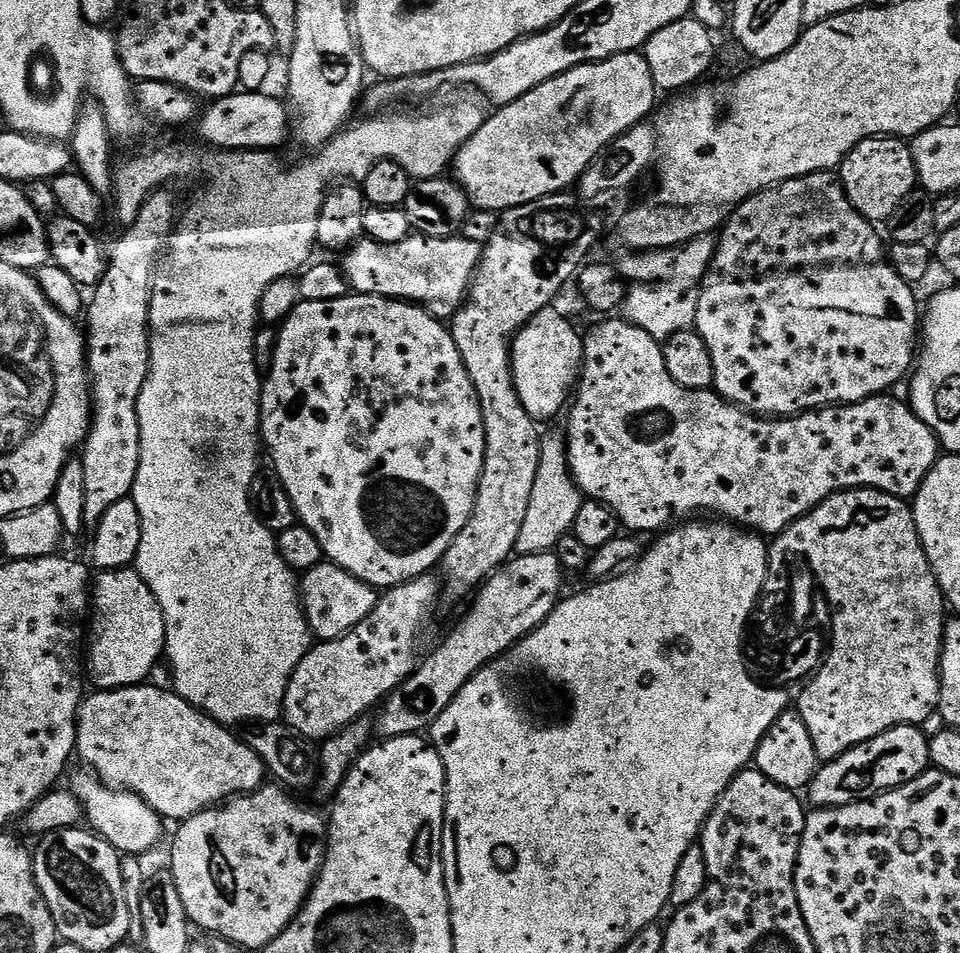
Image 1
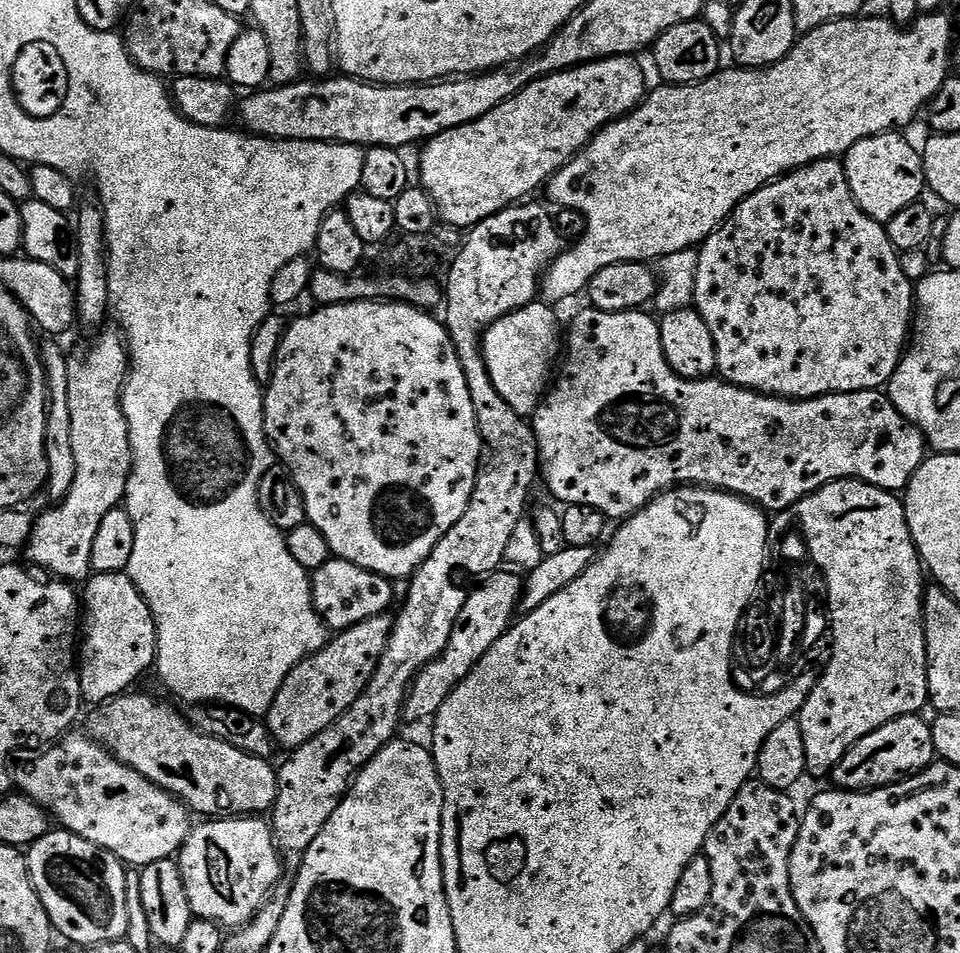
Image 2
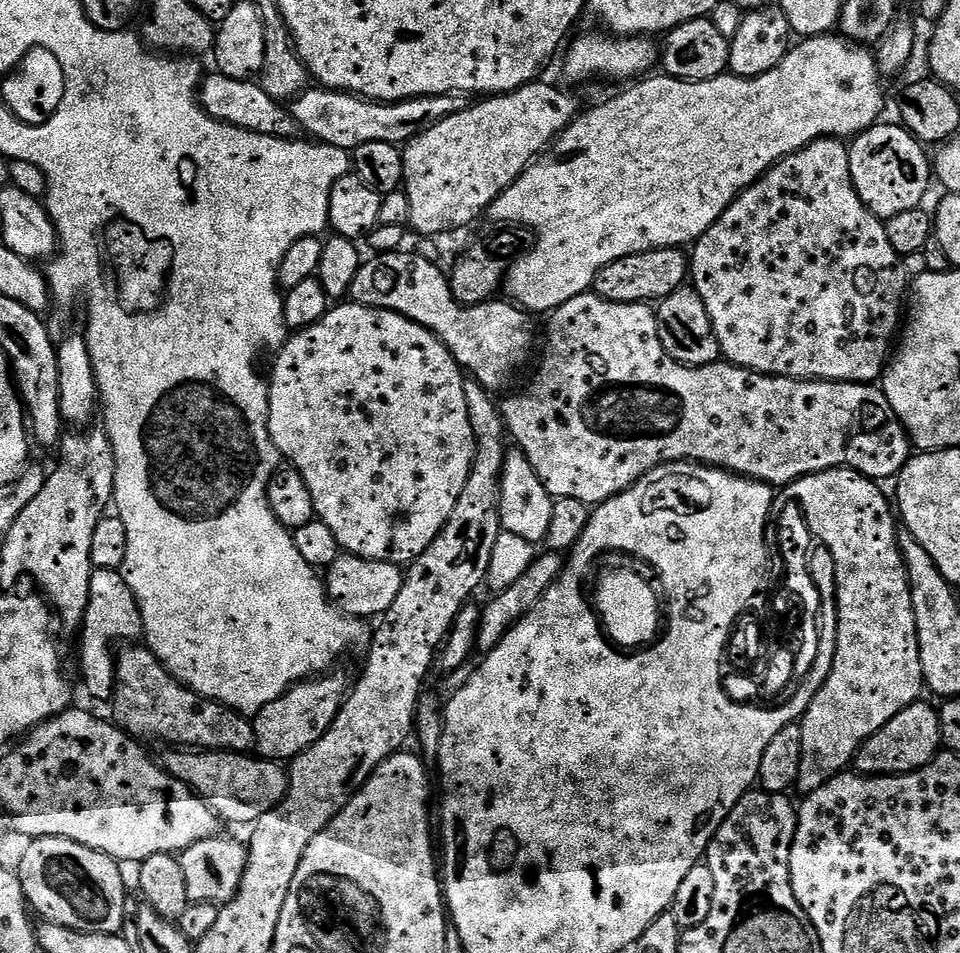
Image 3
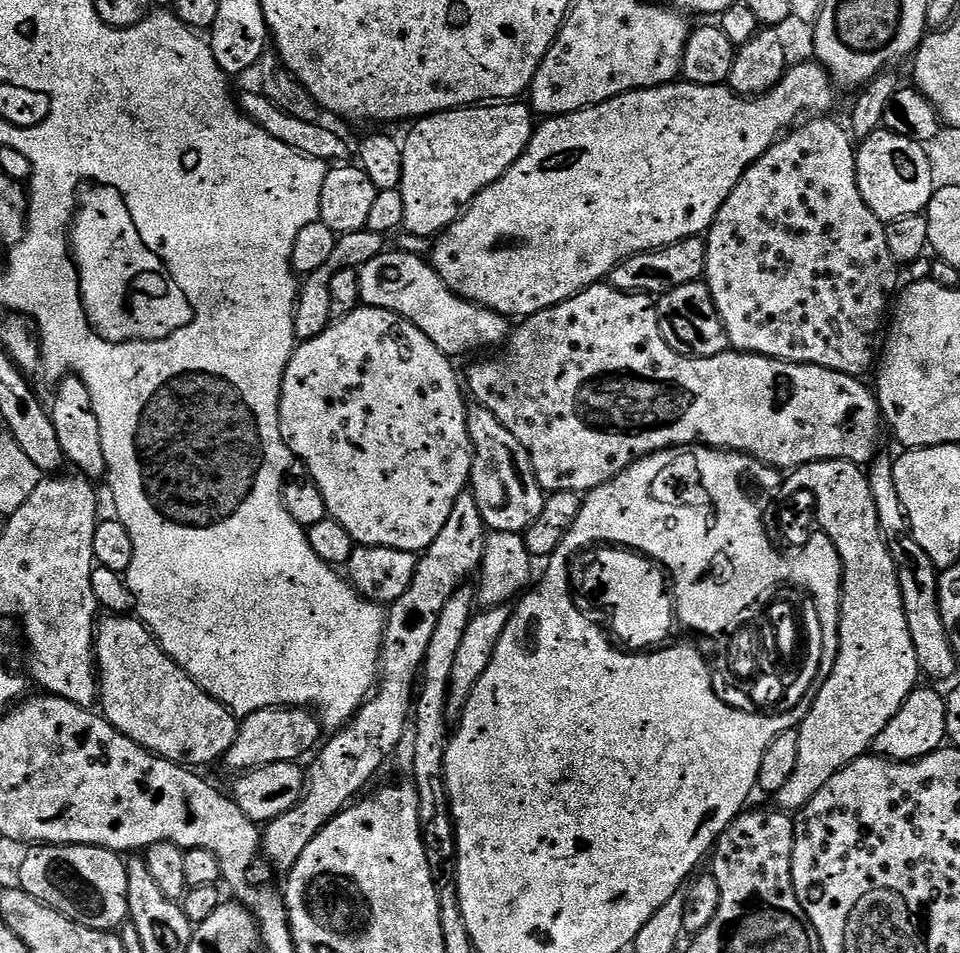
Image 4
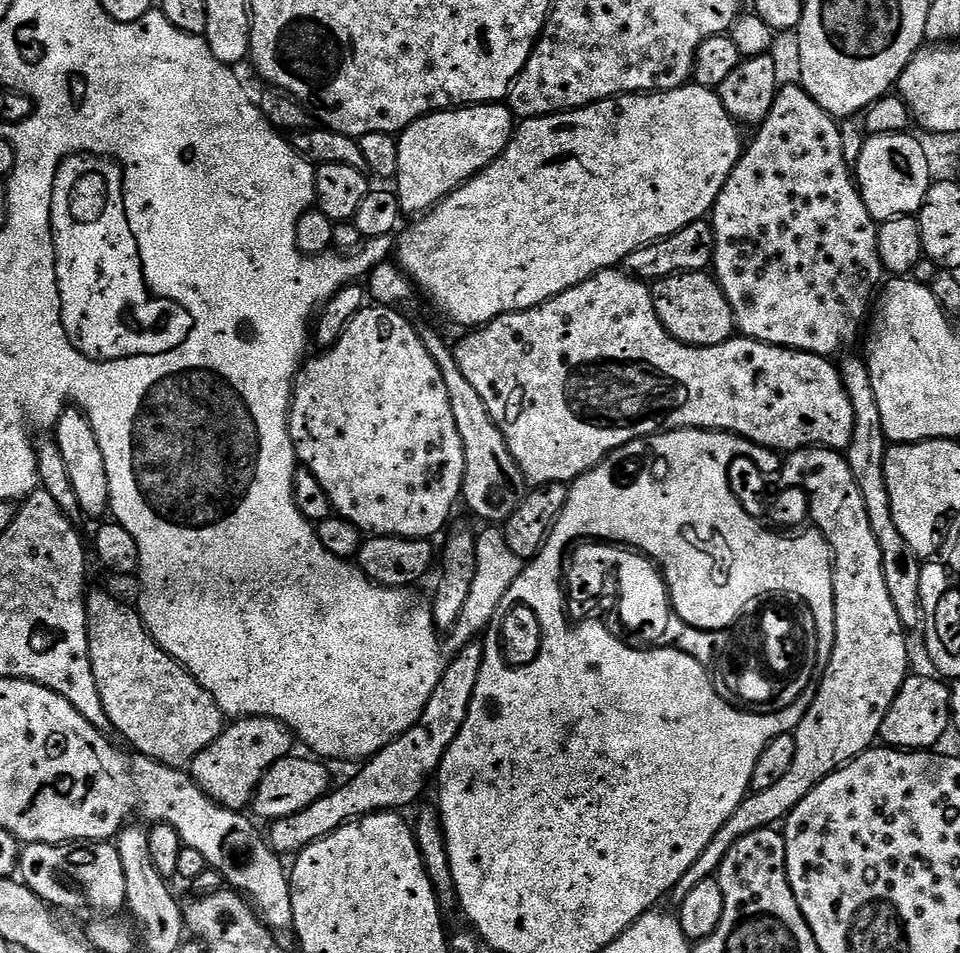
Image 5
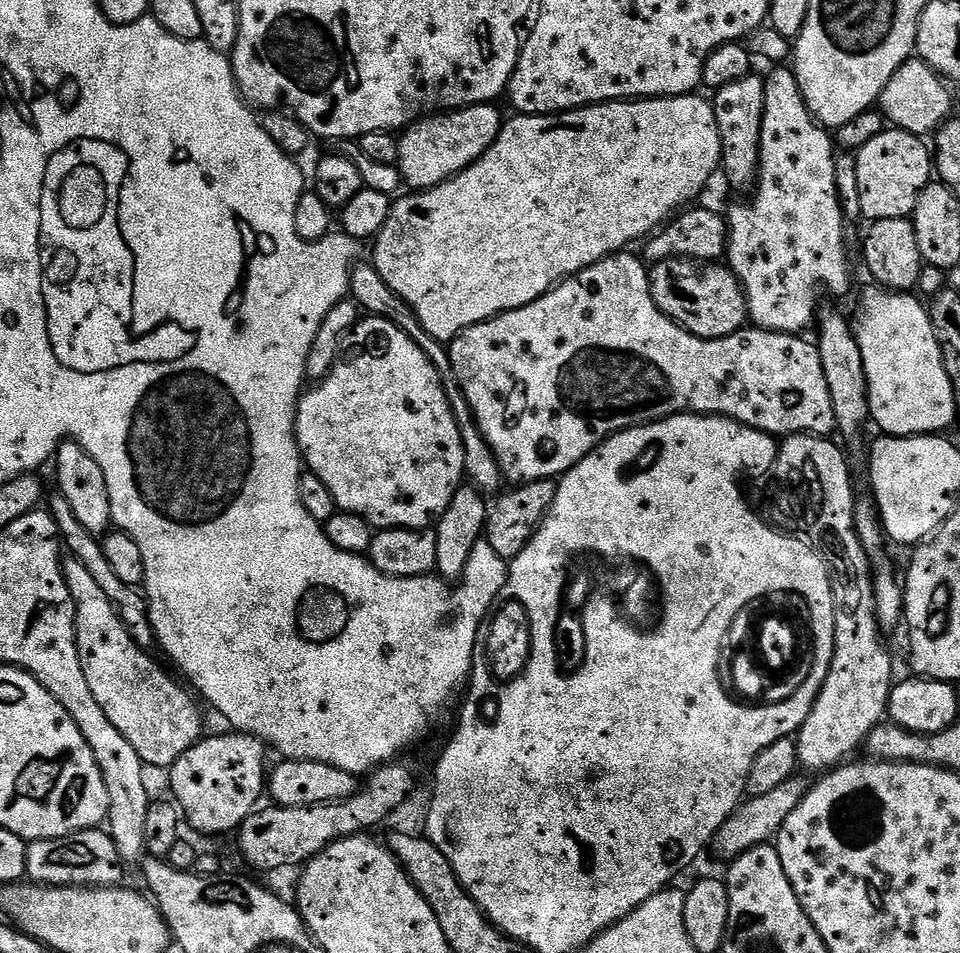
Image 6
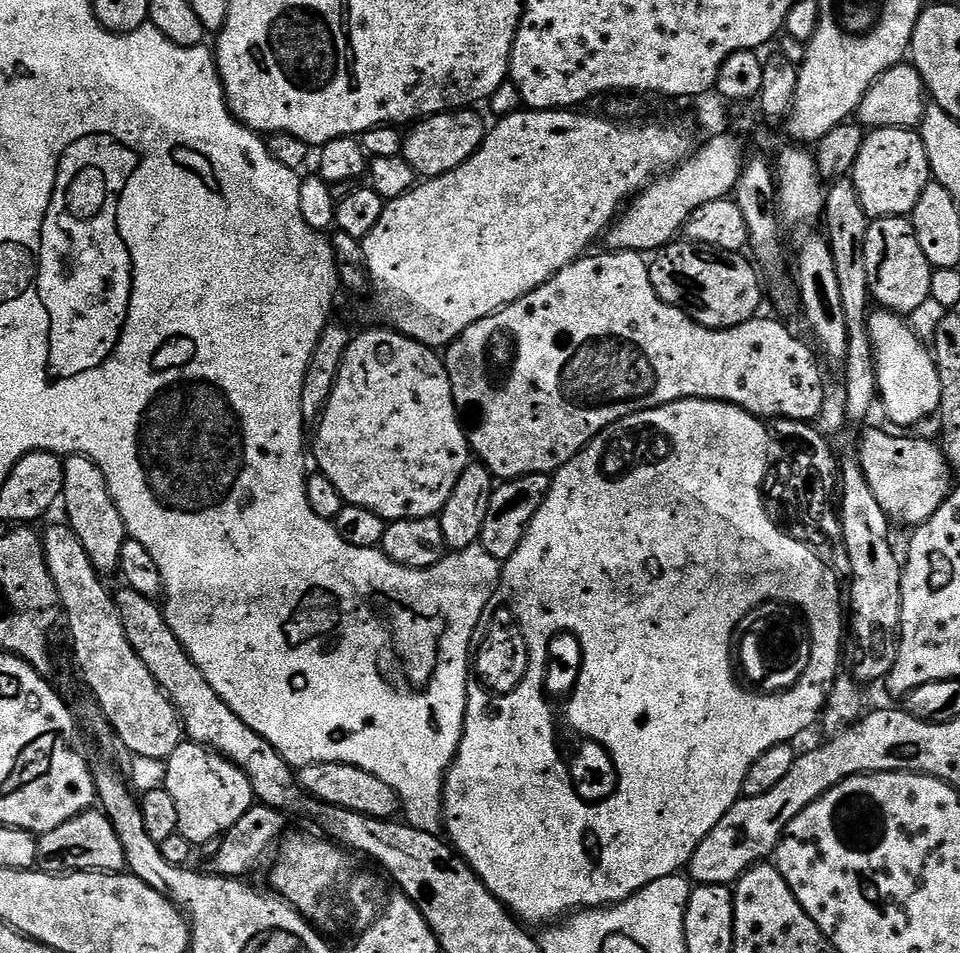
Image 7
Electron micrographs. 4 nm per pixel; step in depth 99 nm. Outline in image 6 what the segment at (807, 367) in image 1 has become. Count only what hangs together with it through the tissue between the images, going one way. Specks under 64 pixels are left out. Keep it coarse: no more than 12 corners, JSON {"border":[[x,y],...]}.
{"border":[[764,76],[752,204],[726,212],[748,318],[807,333],[852,288],[834,136]]}

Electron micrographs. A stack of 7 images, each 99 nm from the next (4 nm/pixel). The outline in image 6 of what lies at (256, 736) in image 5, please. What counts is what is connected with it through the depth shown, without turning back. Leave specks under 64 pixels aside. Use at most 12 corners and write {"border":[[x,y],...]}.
{"border":[[205,735],[170,769],[187,827],[235,833],[266,792],[264,741]]}

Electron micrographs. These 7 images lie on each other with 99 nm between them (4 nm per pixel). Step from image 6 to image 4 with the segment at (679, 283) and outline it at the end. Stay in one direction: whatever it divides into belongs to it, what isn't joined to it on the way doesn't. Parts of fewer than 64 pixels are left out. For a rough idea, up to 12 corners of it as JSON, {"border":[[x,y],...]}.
{"border":[[707,284],[678,286],[655,306],[678,354],[729,351]]}

